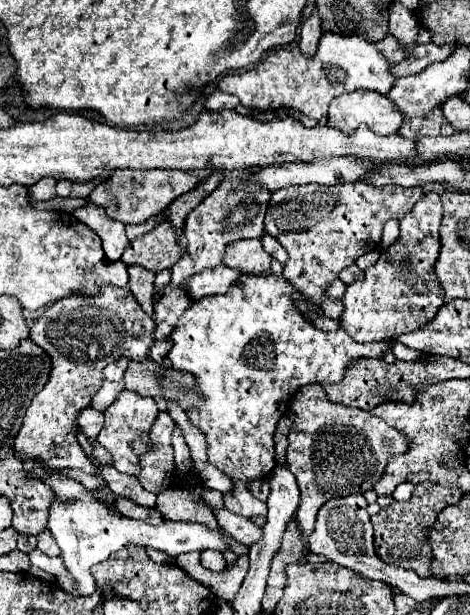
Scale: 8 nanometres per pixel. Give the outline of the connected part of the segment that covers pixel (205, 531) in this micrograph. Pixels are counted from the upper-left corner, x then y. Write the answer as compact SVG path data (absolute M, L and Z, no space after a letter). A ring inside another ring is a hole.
M33 462L33 470L39 476L39 480L45 482L55 492L53 506L49 506L47 528L51 530L53 538L61 548L61 558L65 560L69 574L77 580L75 594L81 594L81 596L93 594L97 588L89 572L91 566L101 564L103 560L109 558L111 552L117 552L127 544L153 546L171 556L179 556L183 552L195 552L195 550L201 552L205 548L229 552L227 532L223 528L215 530L209 526L201 526L201 522L173 522L173 520L163 520L159 526L153 526L143 520L133 520L119 514L113 504L107 504L95 498L91 490L85 490L85 486L81 486L79 482L73 482L73 478L65 478L59 470L53 470L43 462Z

